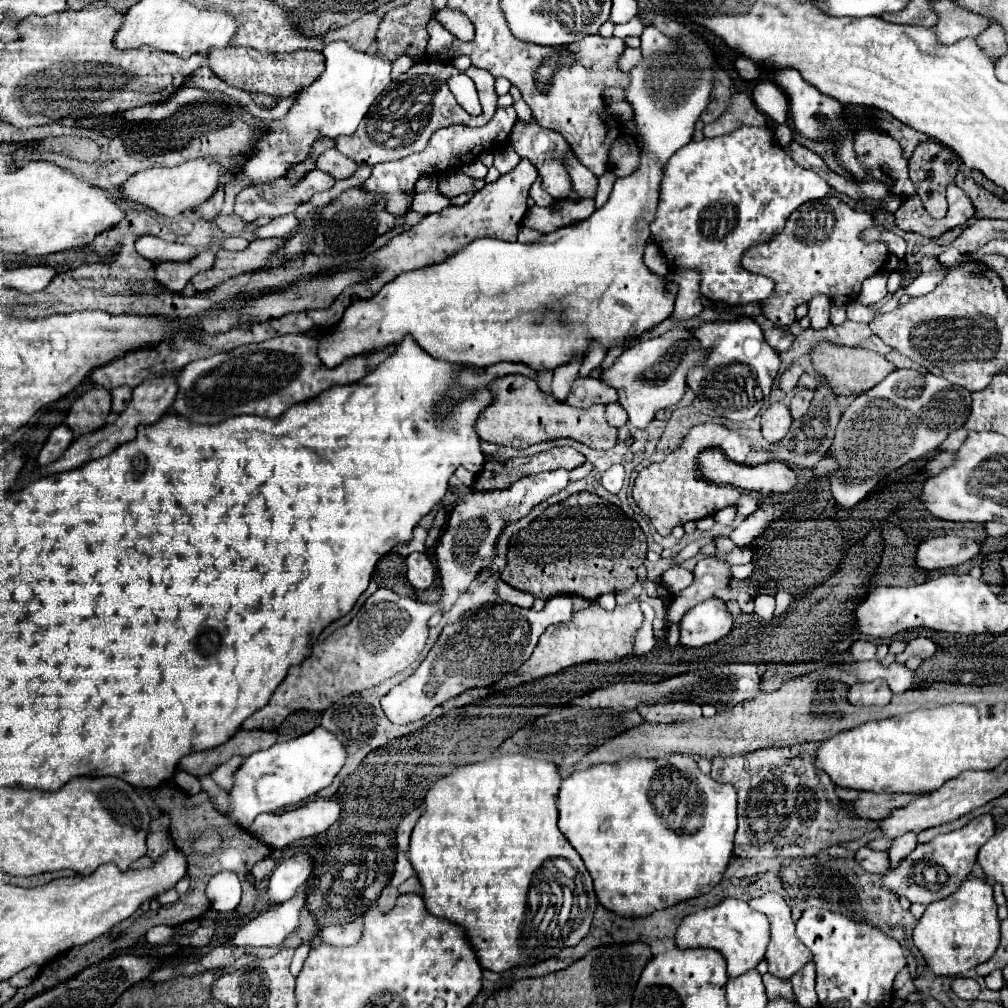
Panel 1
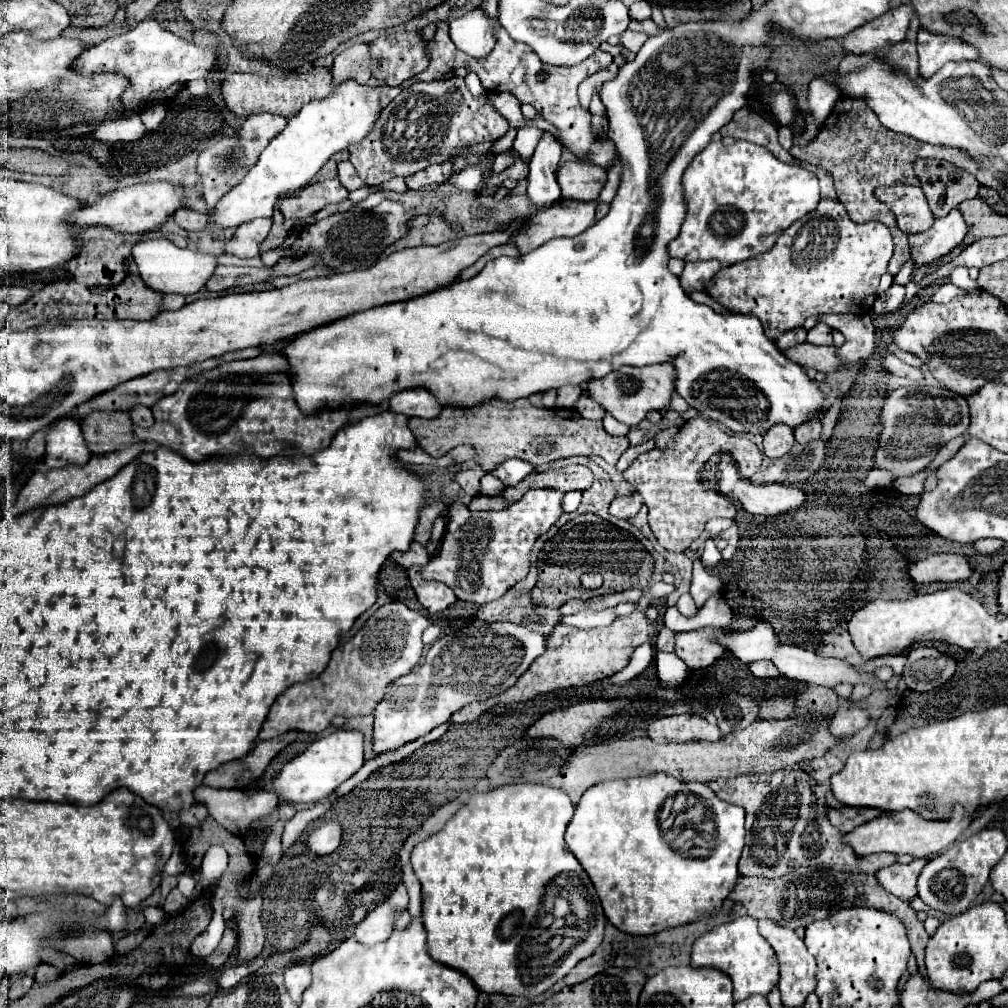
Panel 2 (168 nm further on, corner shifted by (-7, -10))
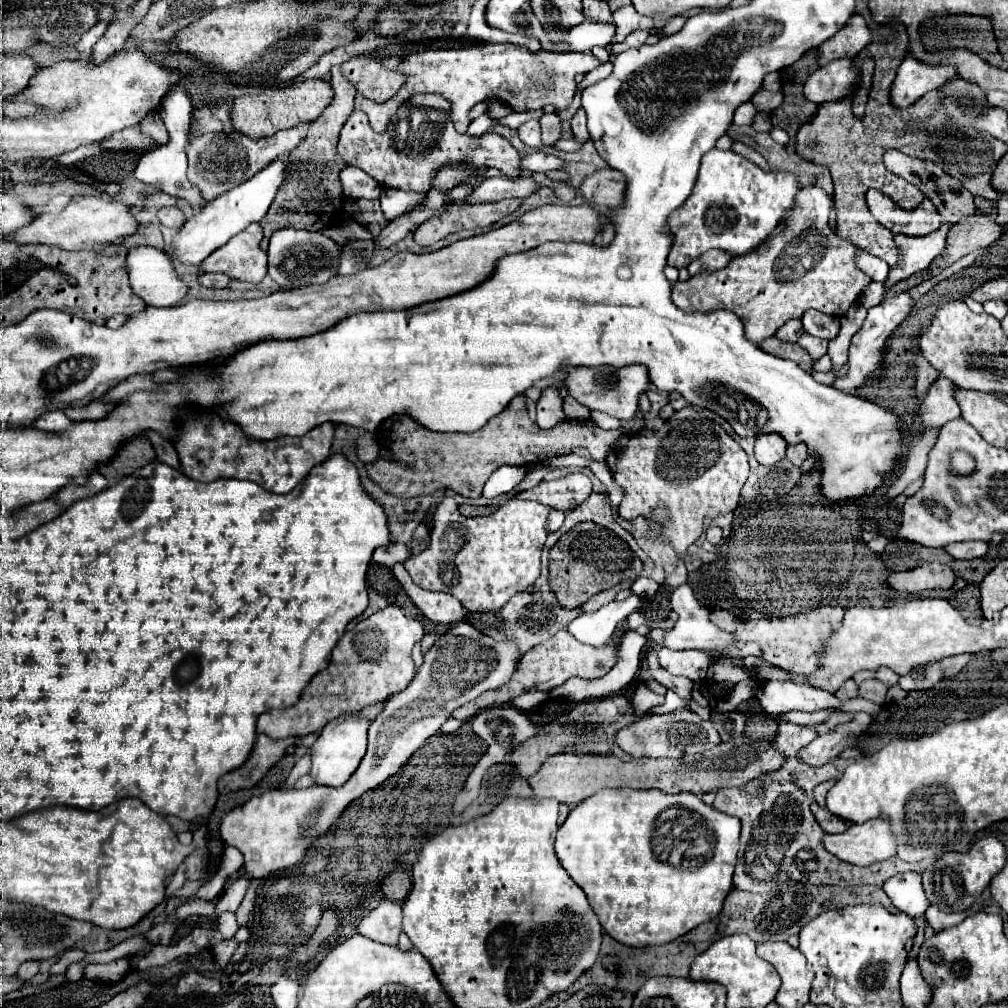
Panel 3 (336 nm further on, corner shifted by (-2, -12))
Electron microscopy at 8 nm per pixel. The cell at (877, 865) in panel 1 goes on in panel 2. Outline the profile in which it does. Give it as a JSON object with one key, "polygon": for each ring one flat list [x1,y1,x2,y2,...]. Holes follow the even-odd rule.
{"polygon":[[916,858,910,864,892,864,888,868,884,866,882,870,876,872,876,878,894,896,910,900,916,896,916,878,926,864,928,858]]}

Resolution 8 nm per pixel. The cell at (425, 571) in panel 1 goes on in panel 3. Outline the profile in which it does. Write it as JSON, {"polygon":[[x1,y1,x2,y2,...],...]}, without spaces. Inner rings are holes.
{"polygon":[[395,564,391,570,393,570,395,578,399,580,399,584,405,588,407,596,415,602,415,606,429,620,441,622,441,624,453,624,453,622,463,622,467,618,467,610,451,594,429,592,429,590,423,590,419,586,415,586,409,572,403,568,403,564]]}

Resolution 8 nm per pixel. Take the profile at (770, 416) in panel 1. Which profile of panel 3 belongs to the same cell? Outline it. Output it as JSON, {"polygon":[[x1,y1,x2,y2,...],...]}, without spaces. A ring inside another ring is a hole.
{"polygon":[[763,434,757,436,755,442,755,458,763,466,773,466,775,462,785,458,787,442,779,434]]}

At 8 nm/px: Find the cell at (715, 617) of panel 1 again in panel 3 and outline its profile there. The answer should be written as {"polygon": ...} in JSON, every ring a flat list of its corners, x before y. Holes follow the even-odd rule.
{"polygon":[[659,648,657,650,659,664,673,676,685,676,693,682,703,680,709,668,711,658,701,650,669,650]]}

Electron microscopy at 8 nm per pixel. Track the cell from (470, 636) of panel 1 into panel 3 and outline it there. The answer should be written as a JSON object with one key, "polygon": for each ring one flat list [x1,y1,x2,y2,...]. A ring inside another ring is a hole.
{"polygon":[[467,622,447,630,431,650,425,652,425,660,413,682,403,692,391,696,385,710,371,722,367,754,343,786,329,788,315,784,303,790,269,790,223,814,221,838,227,846,241,850,245,860,243,876,261,880,273,872,299,866,305,852,321,834,329,832,343,810,391,778,413,752,441,728,455,708,505,684,513,676,519,656,513,642,495,642]]}

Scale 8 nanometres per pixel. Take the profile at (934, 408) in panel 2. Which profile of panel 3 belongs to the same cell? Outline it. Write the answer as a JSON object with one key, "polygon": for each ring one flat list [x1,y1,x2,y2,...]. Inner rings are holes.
{"polygon":[[939,378,929,388,929,396,923,400,921,410,919,410,921,426,927,426,927,424,943,426,945,422,961,416,959,404,953,394,955,388,957,388,957,384,953,384,949,378]]}

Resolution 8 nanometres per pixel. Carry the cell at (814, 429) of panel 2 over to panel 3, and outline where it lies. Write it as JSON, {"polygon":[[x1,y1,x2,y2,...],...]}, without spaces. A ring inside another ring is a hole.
{"polygon":[[805,444,787,446,787,460,791,460,795,466,801,466,805,458,807,458,807,448,805,448]]}

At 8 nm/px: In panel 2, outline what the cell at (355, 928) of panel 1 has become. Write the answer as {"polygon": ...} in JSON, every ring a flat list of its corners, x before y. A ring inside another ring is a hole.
{"polygon":[[400,884,394,894,380,906,376,906,358,926,356,926,356,940,364,946,374,946,378,942,384,942,394,924,394,912,396,910,406,910,408,904,408,890,404,884]]}

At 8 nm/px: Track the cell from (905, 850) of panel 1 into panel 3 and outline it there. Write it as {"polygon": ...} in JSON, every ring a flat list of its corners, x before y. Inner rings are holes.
{"polygon":[[975,903,971,907,969,907,965,912,962,913,945,913,942,912,937,906,929,906,926,910,924,916,927,920,927,923,935,930,935,932,939,932,945,928,950,928,956,926,961,923,967,916,970,914,981,910,983,907]]}

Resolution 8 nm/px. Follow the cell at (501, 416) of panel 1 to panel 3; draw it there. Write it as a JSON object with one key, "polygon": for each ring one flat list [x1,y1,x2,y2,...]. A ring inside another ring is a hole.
{"polygon":[[515,396,509,406,499,414,499,416,493,416,481,430,477,432,469,432,469,434,461,434,461,432,455,432,455,434,441,434,441,432,431,432,427,428,421,428,415,420,411,420,409,416,391,416,387,418,375,432,375,438,381,446,385,446,391,454,391,458,387,462,373,462,373,464,367,464,367,474,369,478,381,486,387,494,393,494,397,498,415,498,415,496,427,496,427,494,433,494,435,490,453,490,465,498,479,498,481,496,481,490,483,490,483,484,487,482,487,478,491,476,491,472,503,464,509,464,509,466,529,466,529,464,541,464,543,460,547,458,553,458,553,456,563,456,563,454,569,454,573,452,575,448,587,448,591,458,595,460,605,460,611,444,621,436,619,430,615,432,607,432,607,430,601,430,599,426,595,426,591,420,565,420,561,424,557,424,555,428,551,430,541,430,527,414,527,408,525,408,525,396]]}

